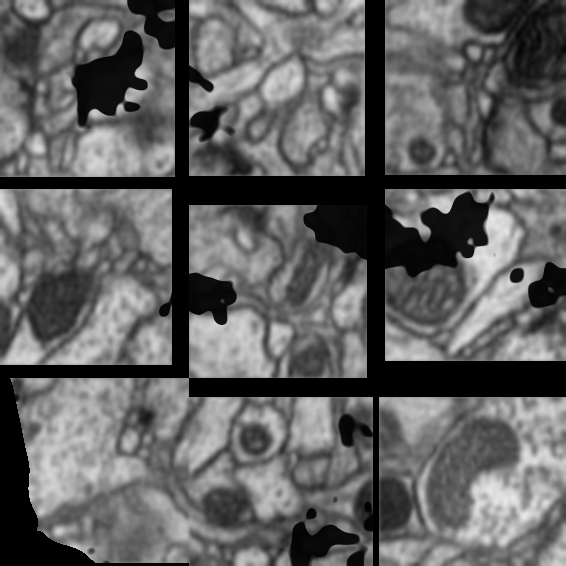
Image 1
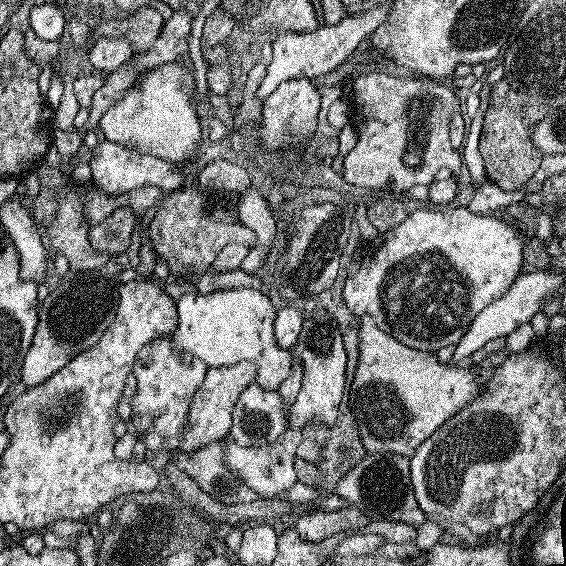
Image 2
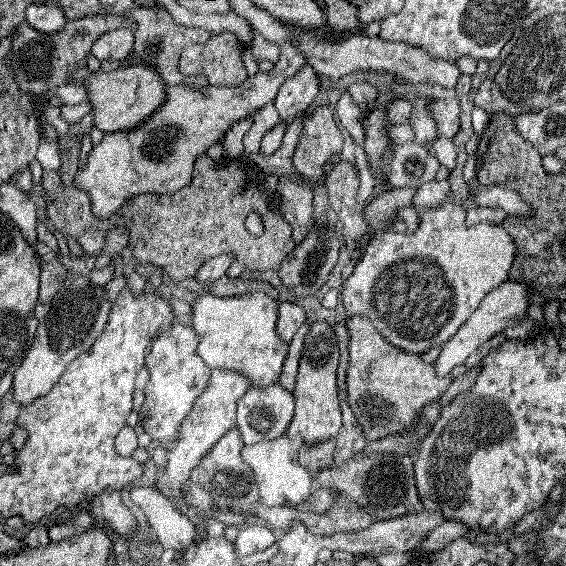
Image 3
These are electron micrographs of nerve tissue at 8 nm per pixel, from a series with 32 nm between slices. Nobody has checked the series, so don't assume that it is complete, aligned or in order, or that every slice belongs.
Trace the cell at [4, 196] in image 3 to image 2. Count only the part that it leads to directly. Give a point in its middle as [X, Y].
[34, 259]

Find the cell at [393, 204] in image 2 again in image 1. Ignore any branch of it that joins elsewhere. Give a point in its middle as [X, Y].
[408, 200]

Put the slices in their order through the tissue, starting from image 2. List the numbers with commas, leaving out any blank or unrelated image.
2, 1, 3

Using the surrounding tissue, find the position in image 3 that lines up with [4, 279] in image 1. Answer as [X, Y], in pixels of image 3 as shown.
[21, 292]

